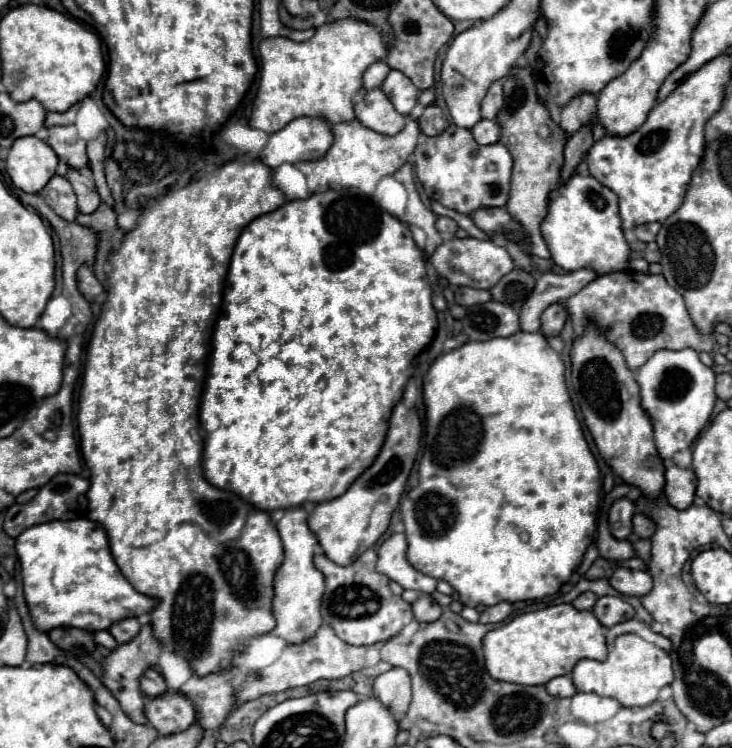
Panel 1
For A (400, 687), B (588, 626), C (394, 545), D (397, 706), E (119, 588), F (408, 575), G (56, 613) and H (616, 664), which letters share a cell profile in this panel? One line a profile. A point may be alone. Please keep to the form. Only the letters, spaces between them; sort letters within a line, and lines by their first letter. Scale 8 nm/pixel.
A D
B
C F
E G
H

